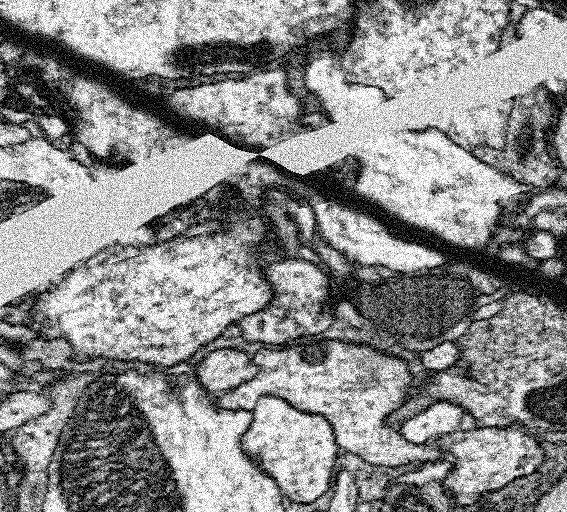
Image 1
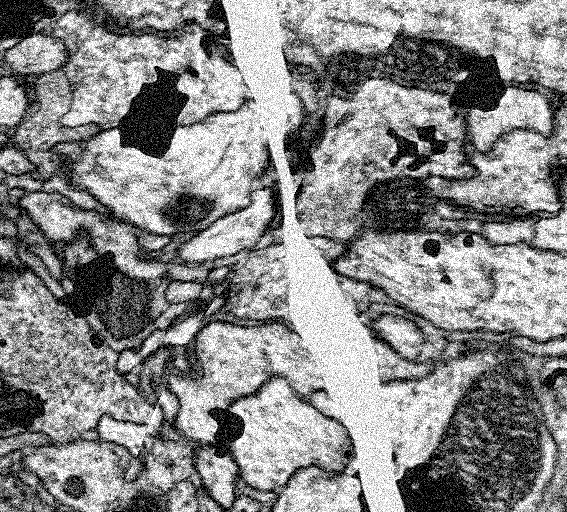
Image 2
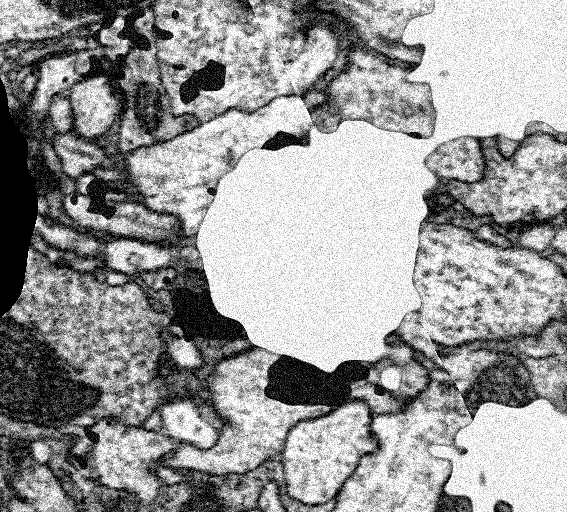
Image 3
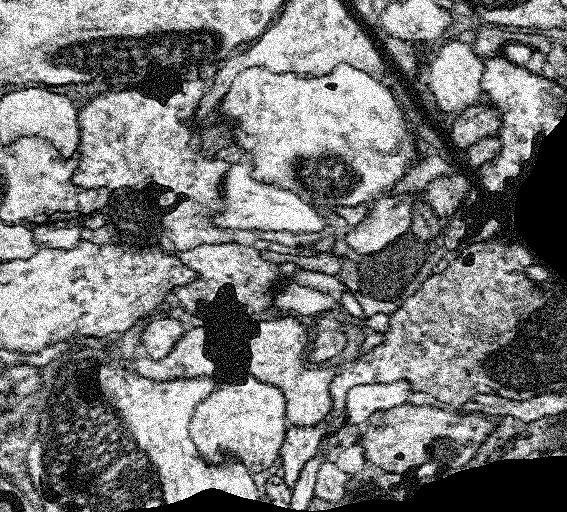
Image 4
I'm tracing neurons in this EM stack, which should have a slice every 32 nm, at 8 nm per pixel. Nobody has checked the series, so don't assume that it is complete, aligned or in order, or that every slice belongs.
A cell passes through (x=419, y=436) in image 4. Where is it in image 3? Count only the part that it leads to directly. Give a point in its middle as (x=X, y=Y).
(x=123, y=457)

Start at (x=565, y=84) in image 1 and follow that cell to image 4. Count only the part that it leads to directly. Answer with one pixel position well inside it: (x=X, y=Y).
(x=413, y=18)

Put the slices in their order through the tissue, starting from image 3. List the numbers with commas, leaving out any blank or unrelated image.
3, 1, 2, 4

